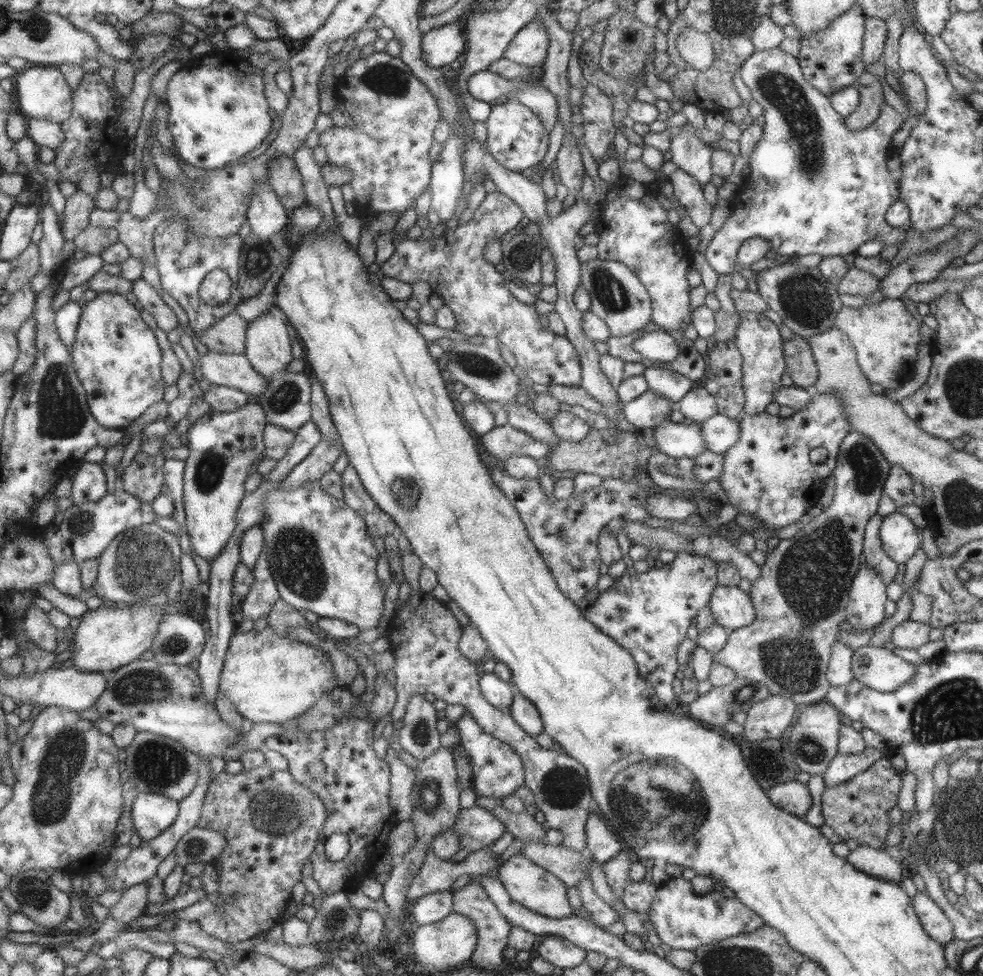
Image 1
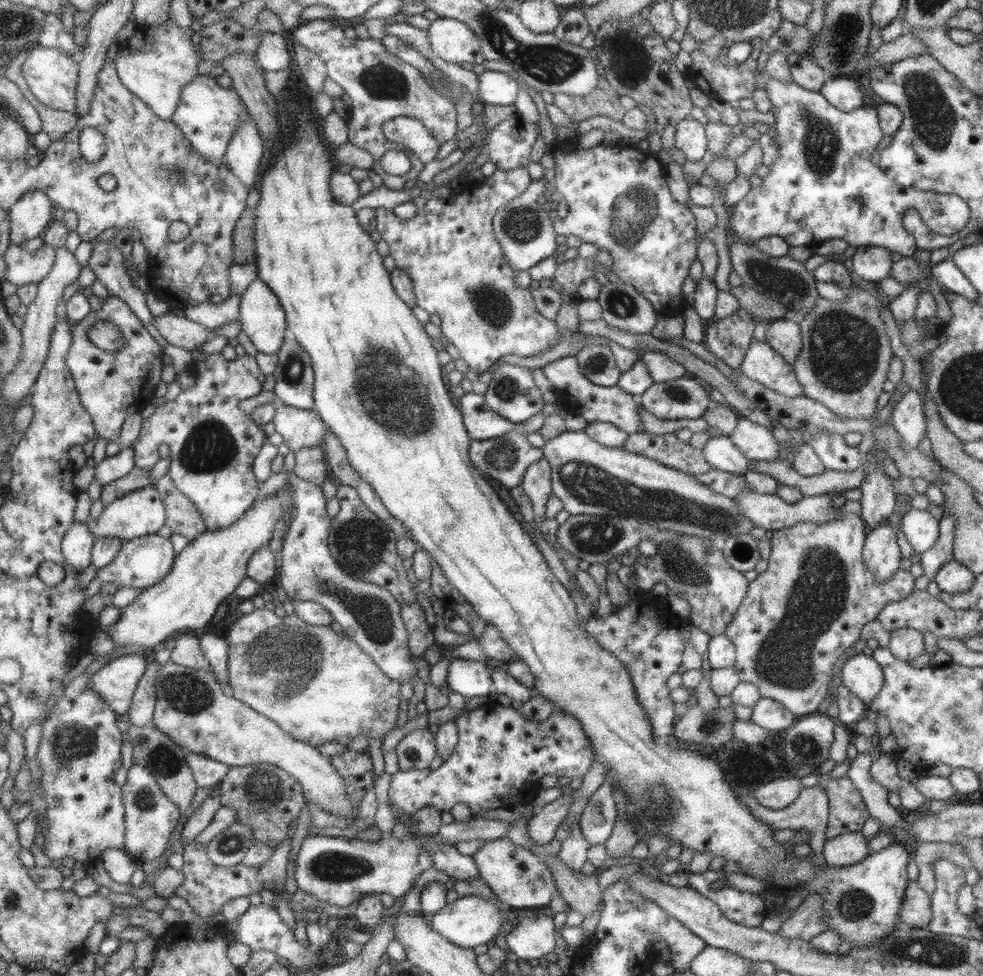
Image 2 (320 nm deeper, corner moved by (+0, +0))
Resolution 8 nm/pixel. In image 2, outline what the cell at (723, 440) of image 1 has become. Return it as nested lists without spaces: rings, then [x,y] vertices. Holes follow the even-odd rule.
[[[743,416],[727,437],[749,460],[774,461],[778,458],[780,448],[771,431]]]

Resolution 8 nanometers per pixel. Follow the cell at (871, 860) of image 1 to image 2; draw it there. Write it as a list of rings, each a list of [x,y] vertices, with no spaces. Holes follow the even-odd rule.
[[[845,832],[826,840],[822,847],[822,857],[827,866],[840,867],[855,864],[871,854],[867,849],[867,838],[860,832]]]

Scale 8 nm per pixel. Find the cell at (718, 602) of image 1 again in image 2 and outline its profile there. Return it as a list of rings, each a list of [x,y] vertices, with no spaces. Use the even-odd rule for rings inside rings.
[[[681,534],[670,543],[657,544],[655,553],[652,556],[645,557],[635,553],[633,565],[635,572],[632,578],[638,589],[650,591],[657,582],[663,582],[668,588],[667,590],[670,590],[675,596],[683,598],[689,604],[690,611],[688,617],[692,625],[706,632],[710,637],[723,634],[723,631],[731,622],[738,604],[746,595],[747,585],[750,583],[743,577],[742,572],[731,568],[727,564],[720,549],[714,547],[710,540],[691,535]]]

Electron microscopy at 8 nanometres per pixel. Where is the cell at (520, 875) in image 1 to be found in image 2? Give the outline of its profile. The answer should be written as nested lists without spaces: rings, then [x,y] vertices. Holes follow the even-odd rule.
[[[507,838],[485,841],[472,855],[480,879],[493,891],[500,902],[511,909],[530,909],[542,912],[543,906],[555,898],[554,878],[545,863],[521,846],[515,846]]]

